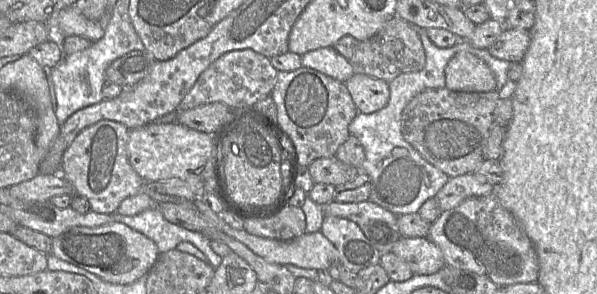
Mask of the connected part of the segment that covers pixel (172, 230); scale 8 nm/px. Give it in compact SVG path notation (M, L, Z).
M147 209L136 215L126 216L113 214L115 222L123 223L142 233L156 244L159 254L176 248L180 242L189 242L199 249L208 259L208 263L216 269L222 257L210 247L210 239L201 232L187 230L167 221L162 213L155 209Z

